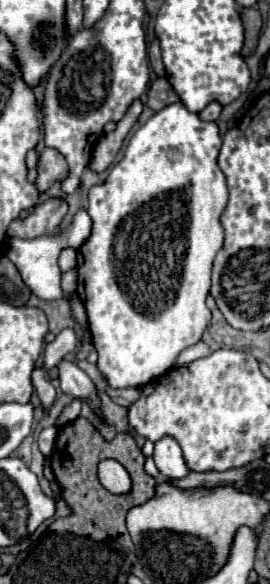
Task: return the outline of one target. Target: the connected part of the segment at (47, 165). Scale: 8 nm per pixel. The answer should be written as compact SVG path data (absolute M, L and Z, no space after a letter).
M41 153L39 179L37 179L37 187L39 189L51 187L55 181L61 181L65 175L67 175L67 165L65 165L65 157L63 155L59 155L59 159L53 159L53 155Z

